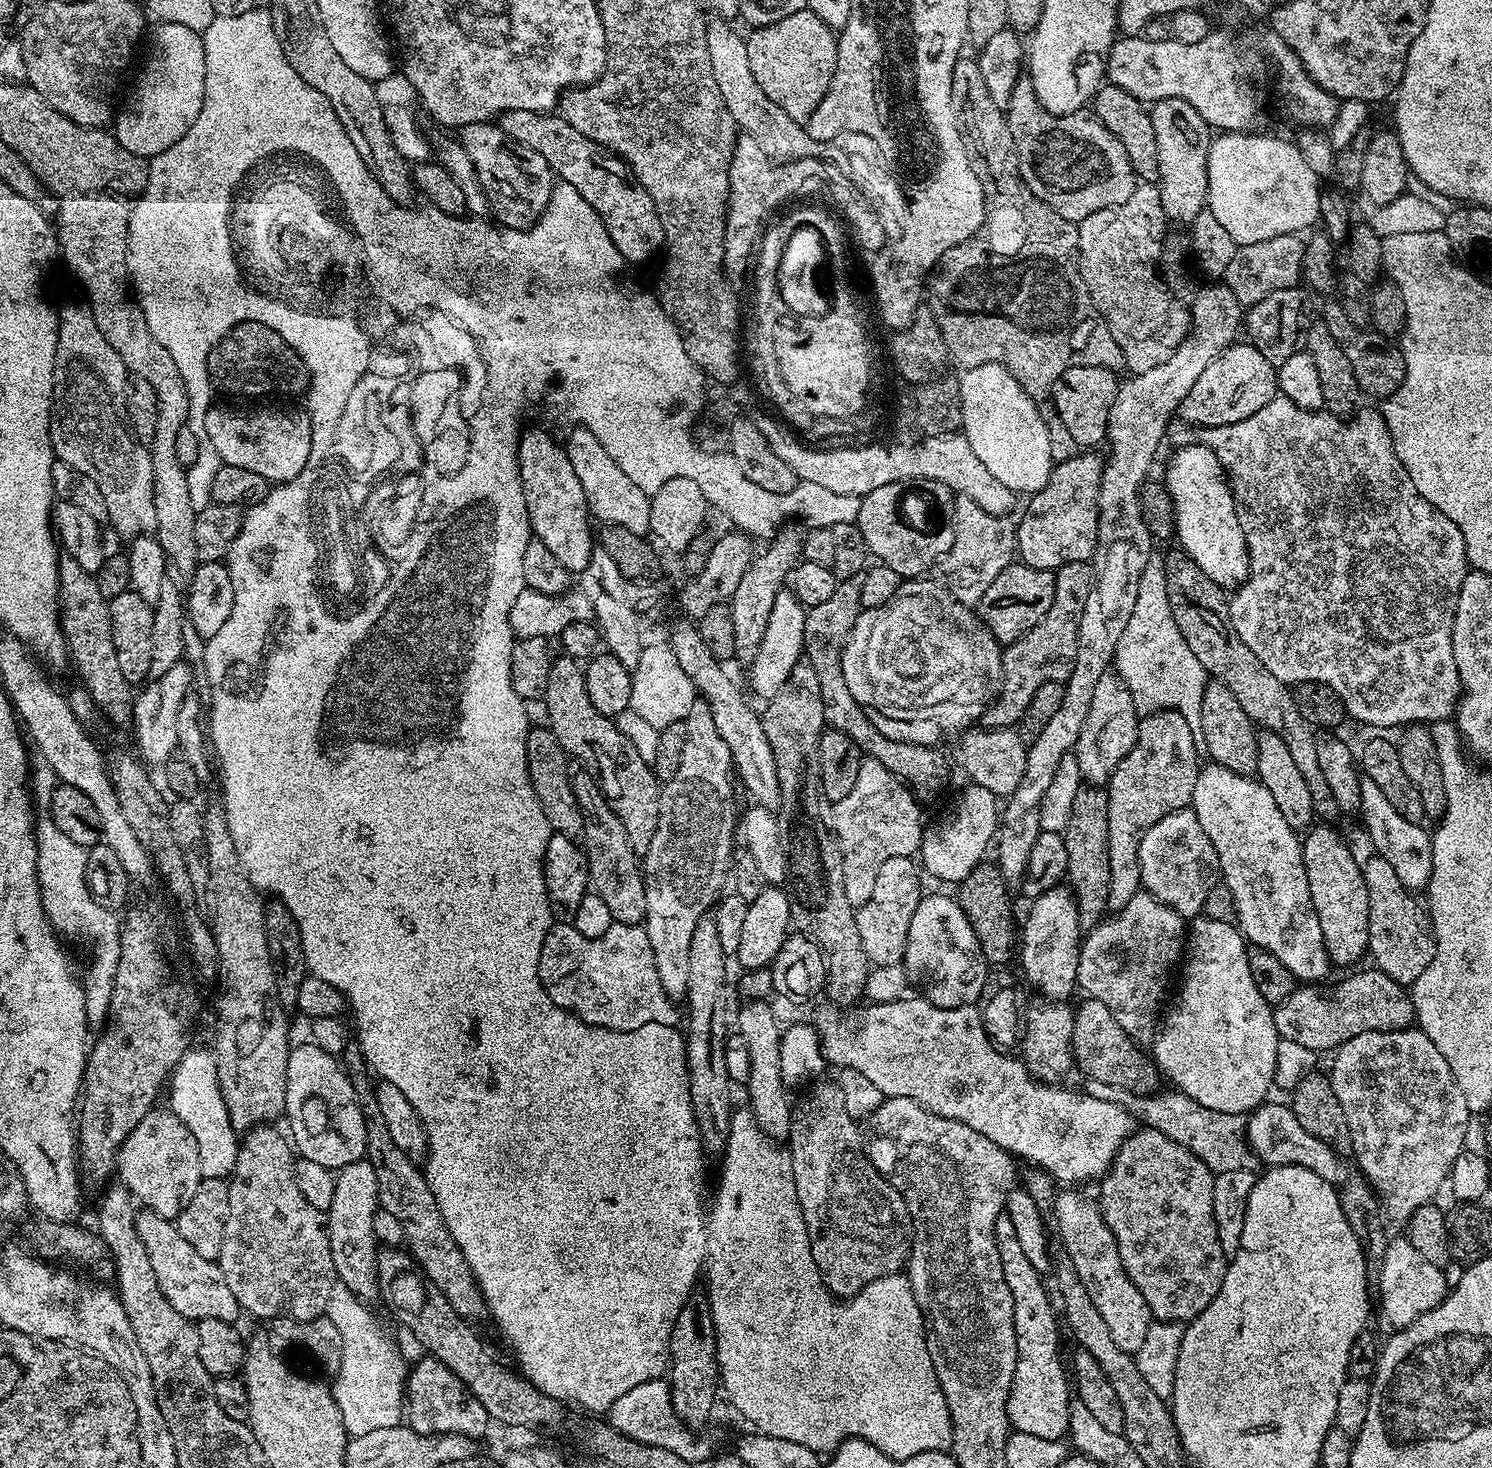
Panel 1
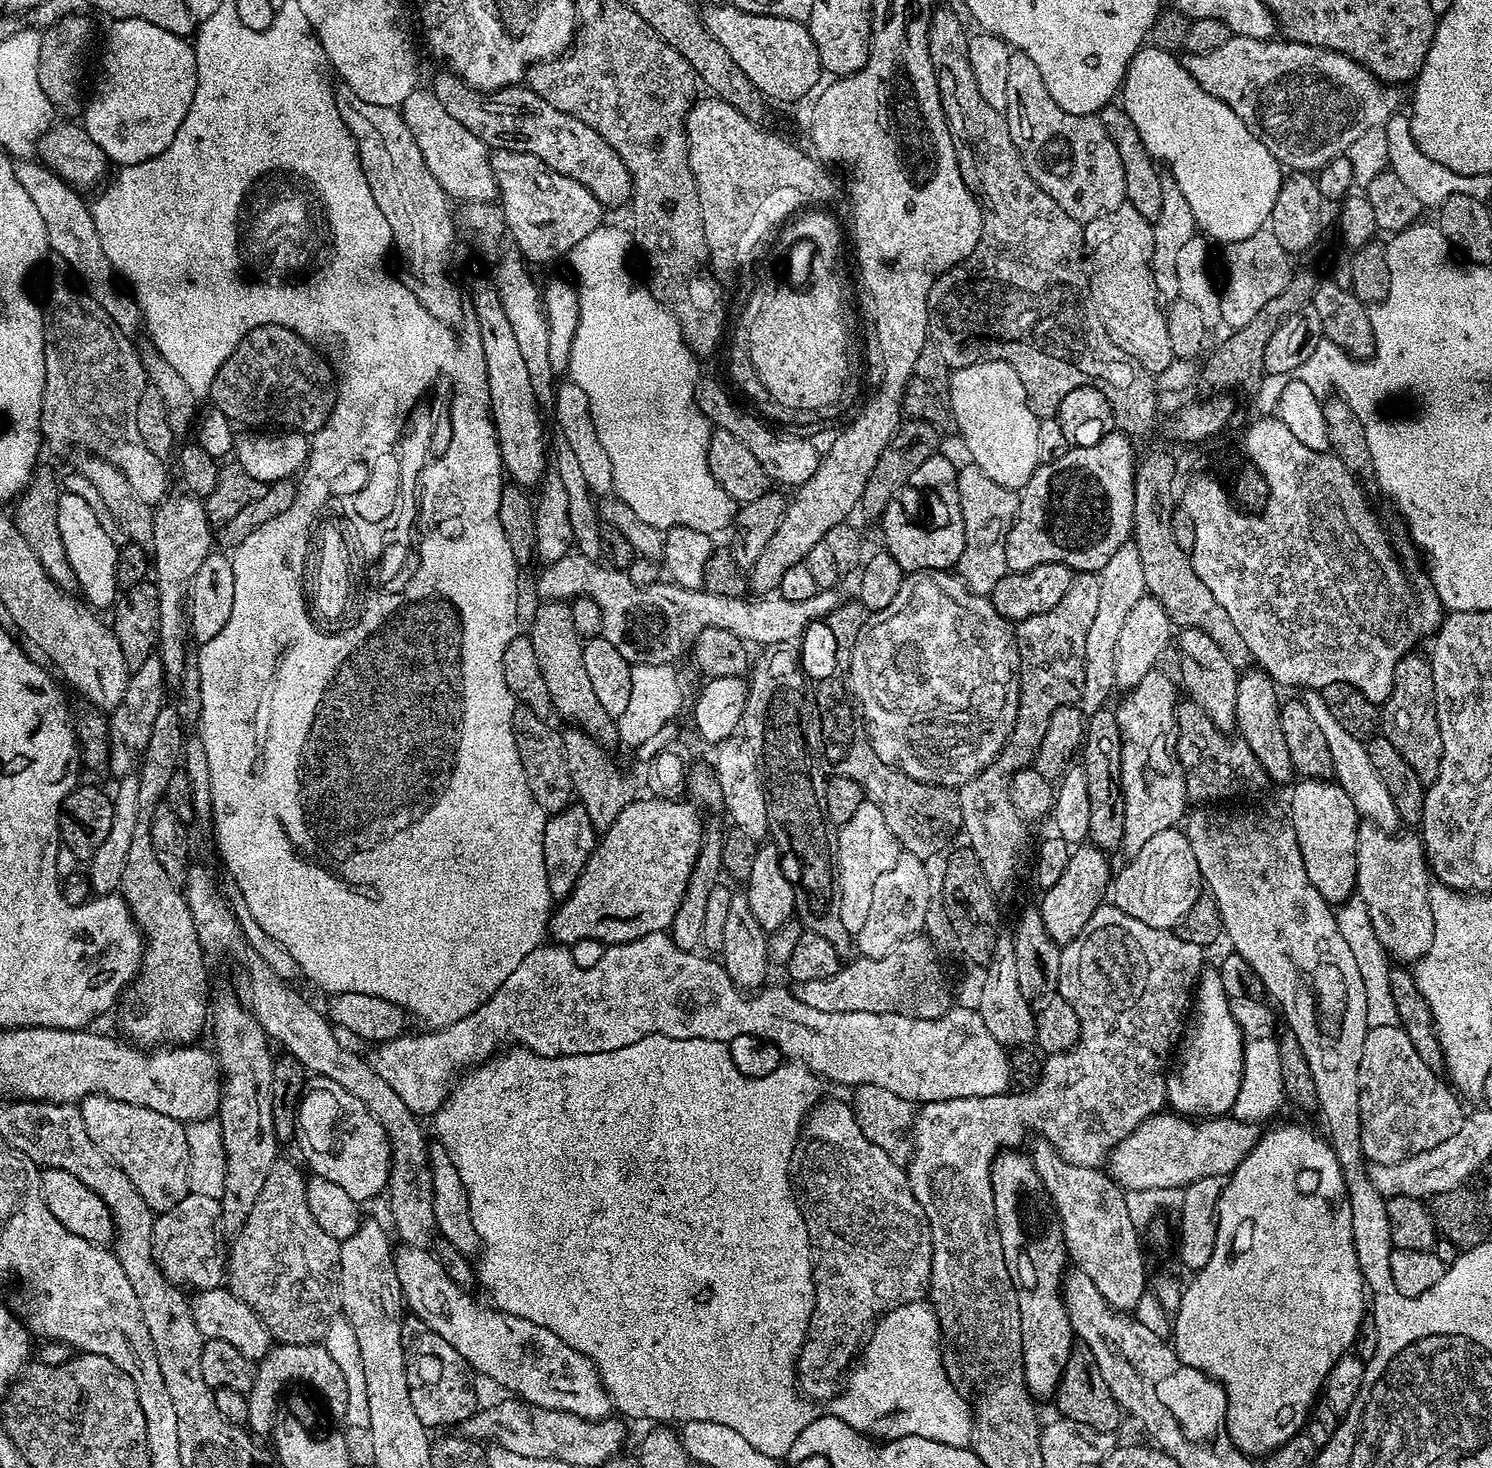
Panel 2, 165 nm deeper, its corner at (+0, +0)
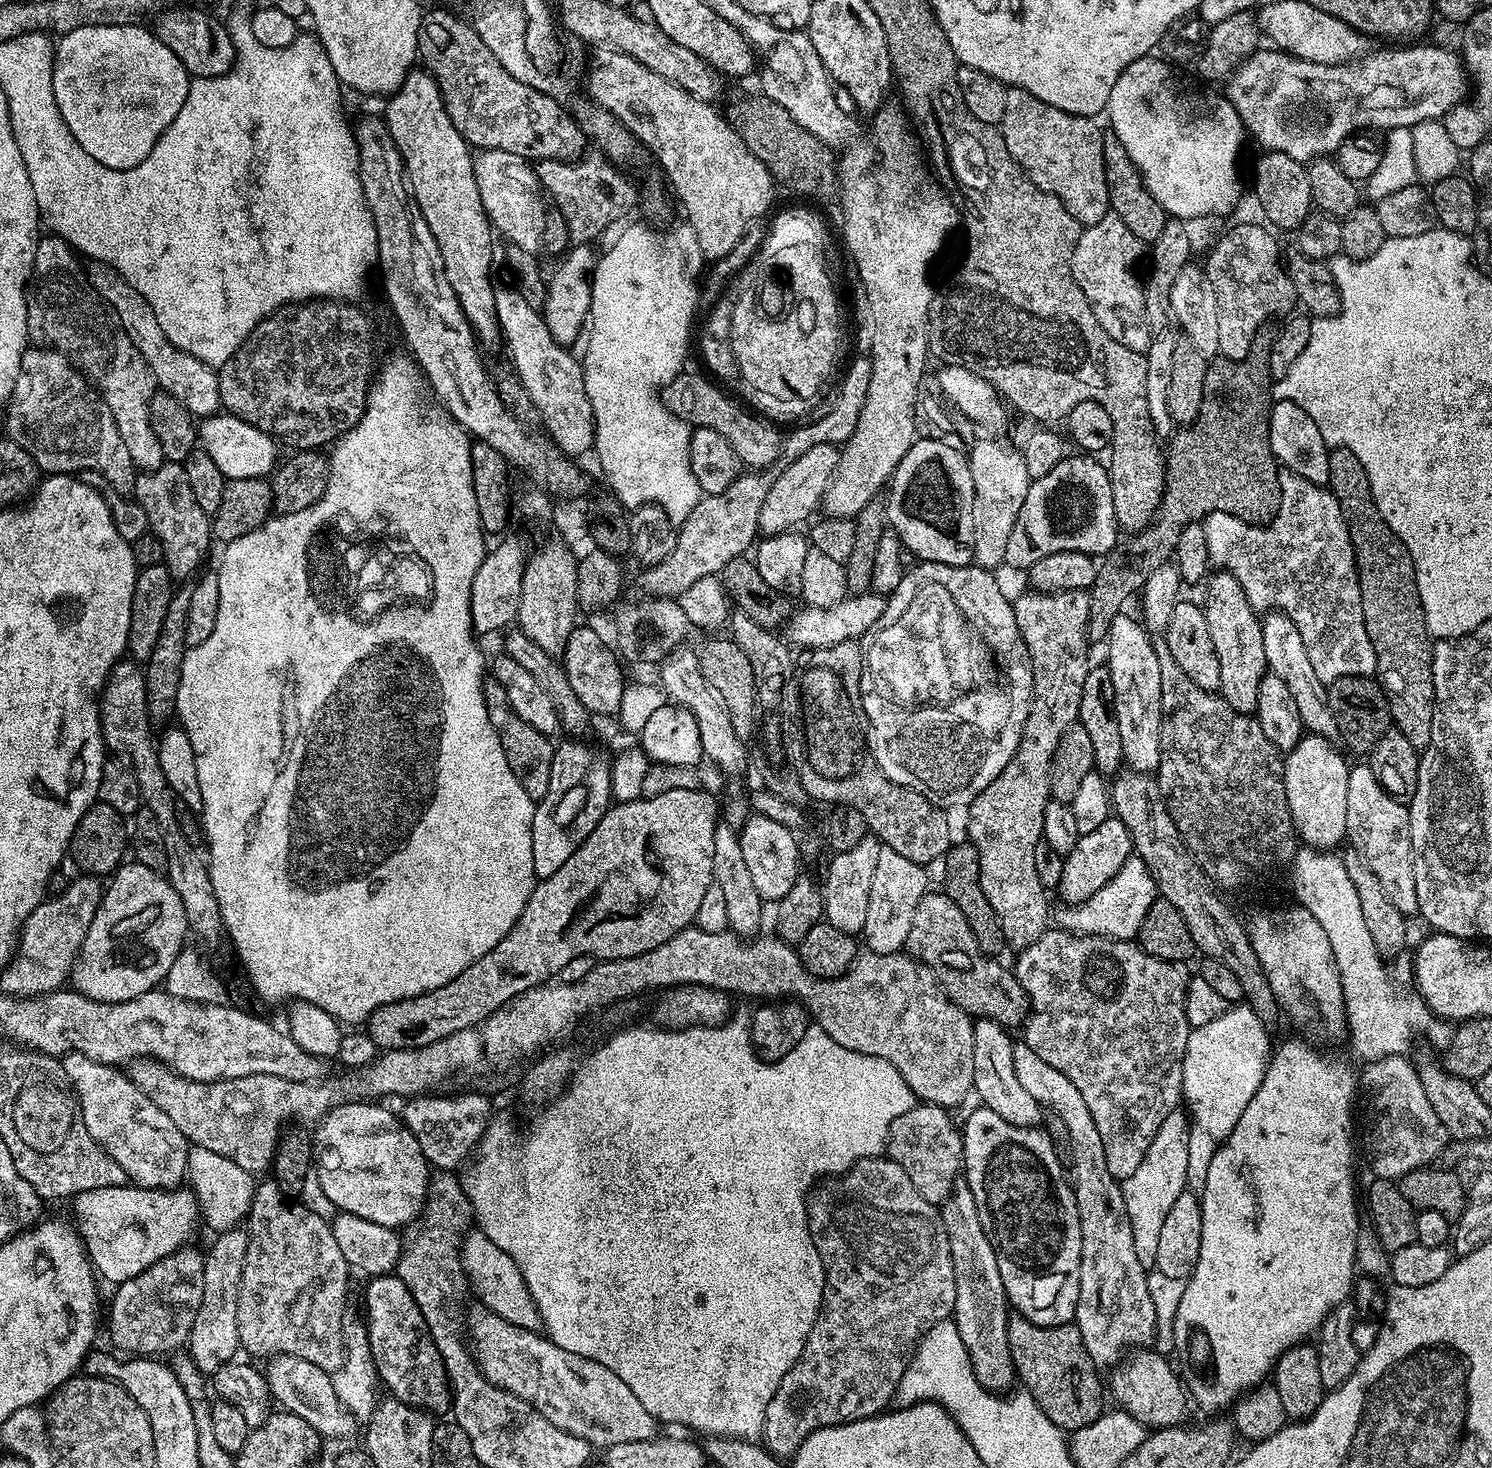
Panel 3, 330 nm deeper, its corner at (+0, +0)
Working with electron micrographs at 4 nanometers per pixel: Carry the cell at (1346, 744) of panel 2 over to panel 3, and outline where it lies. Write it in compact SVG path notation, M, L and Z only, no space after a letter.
M1269 611L1262 620L1262 646L1266 646L1268 672L1282 678L1290 694L1294 694L1294 703L1298 706L1305 729L1317 736L1335 737L1337 730L1334 714L1328 705L1328 685L1318 678L1310 662L1310 654L1306 654L1306 642L1302 642L1302 634L1298 634L1298 626L1294 626L1284 613Z

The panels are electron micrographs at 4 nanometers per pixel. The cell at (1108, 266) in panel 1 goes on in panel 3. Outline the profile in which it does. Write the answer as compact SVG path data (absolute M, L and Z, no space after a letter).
M1109 214L1102 222L1089 224L1081 231L1072 255L1072 277L1082 294L1086 294L1086 302L1090 302L1090 310L1094 310L1094 318L1098 318L1102 330L1114 342L1147 353L1152 335L1144 309L1144 286L1141 277L1136 277L1136 263L1143 252L1145 255L1145 241L1134 238L1122 218Z

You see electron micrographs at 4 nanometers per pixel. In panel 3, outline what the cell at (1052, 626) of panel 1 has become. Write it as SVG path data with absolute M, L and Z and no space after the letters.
M1027 590L1012 605L1018 630L1028 647L1032 664L1033 692L1029 716L1022 730L1018 750L1007 766L972 799L966 809L967 839L978 850L980 881L986 902L994 909L1002 926L1005 945L1028 948L1042 933L1049 931L1049 893L1038 882L1034 870L1034 846L1043 837L1044 808L1052 795L1048 775L1054 750L1070 725L1077 723L1082 702L1082 682L1090 667L1086 622L1090 618L1087 592L1037 592Z

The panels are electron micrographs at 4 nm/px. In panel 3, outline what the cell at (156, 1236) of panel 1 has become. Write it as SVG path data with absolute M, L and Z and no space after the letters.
M273 1356L267 1364L266 1375L272 1399L281 1409L304 1419L308 1427L319 1432L321 1437L355 1434L358 1421L346 1406L342 1406L338 1394L334 1392L334 1382L329 1372L314 1366L314 1362L306 1362L306 1358L297 1356Z

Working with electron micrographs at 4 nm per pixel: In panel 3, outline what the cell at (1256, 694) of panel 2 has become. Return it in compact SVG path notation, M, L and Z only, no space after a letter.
M1213 571L1207 577L1207 584L1208 593L1202 599L1202 607L1206 614L1206 626L1210 626L1210 639L1214 641L1214 650L1218 653L1218 667L1222 677L1219 695L1234 710L1255 713L1258 686L1268 672L1266 646L1262 646L1261 617L1250 606L1242 586L1238 586L1238 578L1234 578L1229 572Z

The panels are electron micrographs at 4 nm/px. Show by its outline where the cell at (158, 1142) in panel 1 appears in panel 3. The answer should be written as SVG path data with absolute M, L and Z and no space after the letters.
M70 1052L63 1057L66 1078L70 1078L80 1099L82 1118L96 1140L126 1170L137 1188L178 1188L185 1183L190 1167L188 1139L170 1118L119 1067L99 1064L86 1054Z

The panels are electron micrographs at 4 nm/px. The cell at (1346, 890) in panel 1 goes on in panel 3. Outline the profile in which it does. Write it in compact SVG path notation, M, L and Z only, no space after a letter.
M1306 734L1283 757L1284 785L1286 786L1286 802L1290 806L1292 821L1296 827L1296 835L1305 845L1325 850L1336 850L1340 843L1345 843L1346 830L1346 782L1348 781L1349 761L1344 761L1345 753L1332 745L1327 736Z

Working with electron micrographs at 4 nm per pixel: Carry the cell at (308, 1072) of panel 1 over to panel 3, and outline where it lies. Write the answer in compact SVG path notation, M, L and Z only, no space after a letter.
M353 1102L351 1104L340 1104L337 1108L331 1108L325 1114L323 1120L319 1121L314 1132L314 1160L318 1165L318 1176L320 1172L320 1192L340 1212L358 1214L358 1218L366 1218L366 1222L378 1222L378 1226L387 1228L403 1229L412 1223L421 1212L424 1211L424 1202L428 1198L428 1186L430 1183L430 1165L428 1159L422 1154L422 1146L418 1146L418 1138L410 1134L410 1130L404 1125L403 1119L396 1116L388 1108L383 1108L380 1102Z

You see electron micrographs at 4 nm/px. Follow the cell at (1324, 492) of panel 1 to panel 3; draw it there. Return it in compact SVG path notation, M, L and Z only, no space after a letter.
M1284 470L1280 473L1280 515L1271 521L1270 526L1253 526L1220 512L1210 513L1202 523L1206 530L1209 561L1238 578L1238 586L1242 586L1250 606L1257 613L1282 612L1294 626L1298 626L1298 634L1302 634L1302 642L1306 642L1306 654L1310 654L1310 662L1324 684L1333 684L1343 676L1372 676L1375 673L1376 655L1362 618L1354 546L1342 510L1327 487L1311 484L1306 478Z

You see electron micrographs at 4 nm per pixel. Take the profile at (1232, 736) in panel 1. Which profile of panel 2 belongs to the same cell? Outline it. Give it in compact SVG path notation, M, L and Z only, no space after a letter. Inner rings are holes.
M1193 628L1179 629L1178 635L1174 640L1174 648L1180 655L1180 676L1179 683L1188 691L1187 699L1200 707L1202 714L1218 726L1218 730L1231 733L1236 727L1236 715L1238 714L1238 682L1241 673L1230 662L1230 658L1210 638L1210 634L1202 634L1202 630ZM1180 636L1180 637L1179 637ZM1184 683L1184 684L1183 684Z

